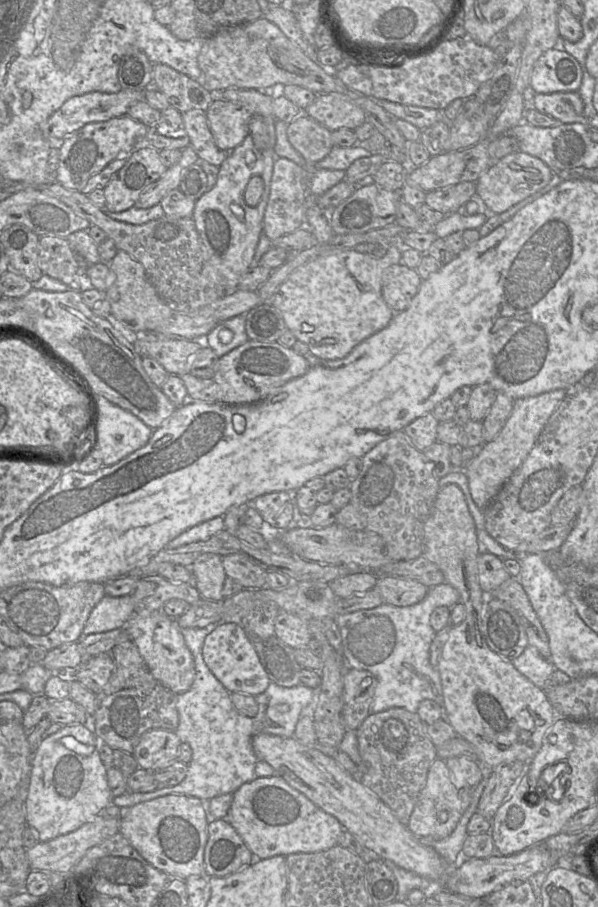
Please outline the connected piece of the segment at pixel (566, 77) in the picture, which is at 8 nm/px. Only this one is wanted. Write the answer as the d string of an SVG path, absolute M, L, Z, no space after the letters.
M552 48L534 63L529 86L537 94L576 92L581 80L582 71L578 61L567 52Z

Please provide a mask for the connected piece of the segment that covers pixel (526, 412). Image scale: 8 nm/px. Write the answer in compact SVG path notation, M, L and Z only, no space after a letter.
M556 389L514 400L510 416L499 434L477 449L464 472L472 499L480 509L484 510L493 501L505 482L522 464L565 394L565 389Z

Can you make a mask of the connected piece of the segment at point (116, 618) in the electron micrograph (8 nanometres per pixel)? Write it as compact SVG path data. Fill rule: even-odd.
M132 595L104 596L92 609L83 628L83 635L107 632L125 626L134 614Z

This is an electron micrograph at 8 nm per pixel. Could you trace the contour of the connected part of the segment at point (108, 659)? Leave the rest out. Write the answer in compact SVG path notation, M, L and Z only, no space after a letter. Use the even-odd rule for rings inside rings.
M111 653L85 657L77 668L77 680L94 694L100 693L108 684L114 670Z

